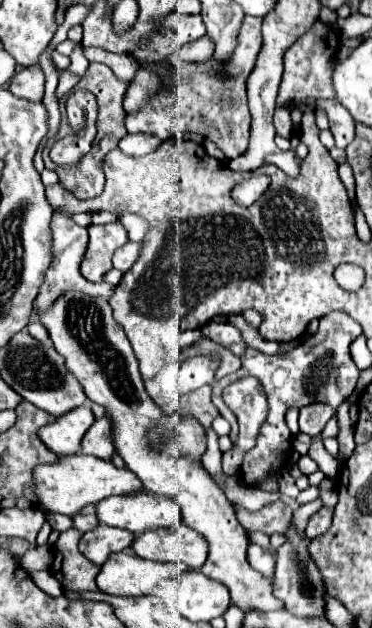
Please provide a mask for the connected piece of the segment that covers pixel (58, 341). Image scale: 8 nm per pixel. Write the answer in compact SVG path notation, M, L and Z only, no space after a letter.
M69 291L57 297L57 303L53 303L49 309L37 313L37 317L49 331L53 347L65 359L65 367L81 383L87 399L105 407L105 413L113 425L115 451L123 457L127 467L141 479L147 491L173 499L181 507L185 525L201 533L209 543L209 557L201 567L201 573L223 583L231 593L231 601L243 611L283 609L283 603L271 593L271 579L263 577L247 563L249 537L237 521L233 505L207 475L203 465L185 455L173 457L161 453L149 443L147 433L151 427L159 425L157 417L163 417L163 413L153 401L149 401L151 397L145 391L131 343L121 325L113 321L109 303L101 297Z

